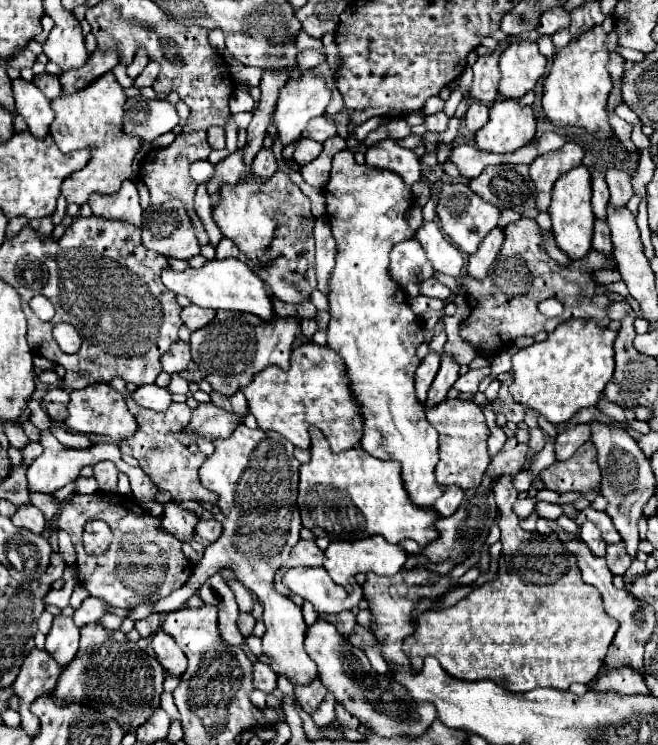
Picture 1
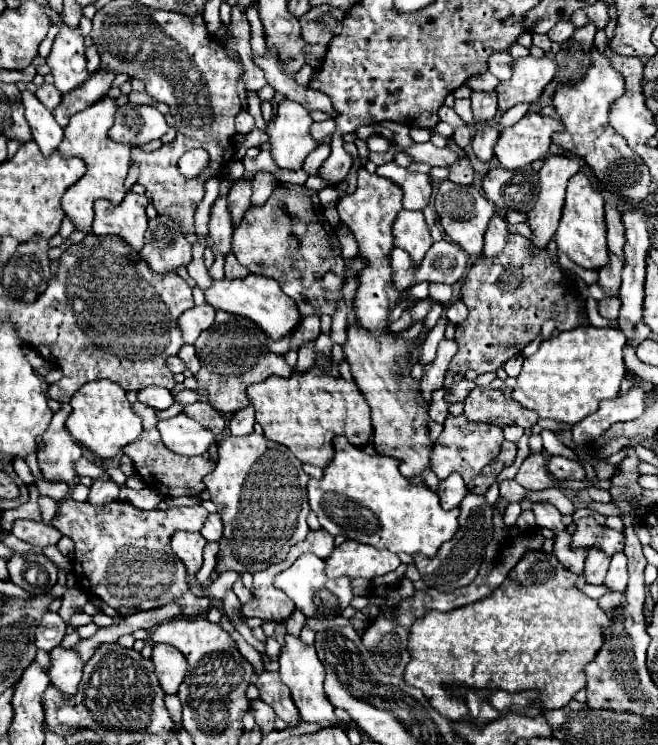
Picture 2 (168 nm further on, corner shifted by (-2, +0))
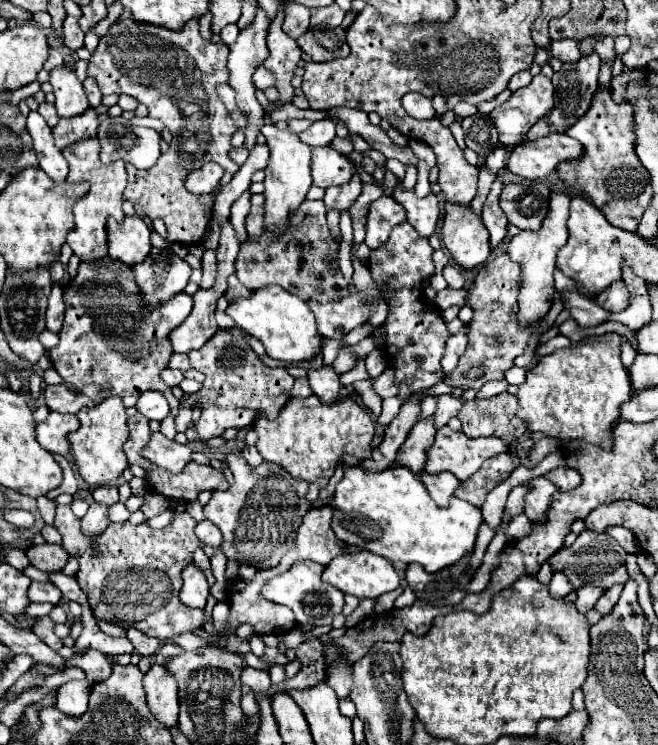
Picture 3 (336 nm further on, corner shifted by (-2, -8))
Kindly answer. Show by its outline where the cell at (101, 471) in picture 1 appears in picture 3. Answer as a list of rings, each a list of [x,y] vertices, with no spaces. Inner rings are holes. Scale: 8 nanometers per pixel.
[[[93,501],[87,515],[81,519],[81,523],[83,523],[83,531],[87,531],[87,535],[97,535],[99,531],[103,531],[109,525],[109,505]]]

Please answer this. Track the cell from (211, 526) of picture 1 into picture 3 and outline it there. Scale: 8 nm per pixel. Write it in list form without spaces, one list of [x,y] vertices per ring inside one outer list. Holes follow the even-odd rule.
[[[201,521],[195,527],[195,533],[197,533],[197,537],[201,539],[203,545],[211,545],[211,547],[219,547],[221,545],[221,531],[209,521]]]

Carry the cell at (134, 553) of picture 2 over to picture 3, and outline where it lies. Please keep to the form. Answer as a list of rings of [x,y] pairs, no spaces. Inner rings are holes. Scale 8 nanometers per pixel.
[[[57,505],[57,515],[55,515],[55,529],[63,537],[63,547],[69,555],[77,557],[79,561],[79,573],[77,573],[77,583],[81,591],[87,595],[89,605],[93,609],[93,615],[97,619],[117,623],[123,629],[135,627],[143,631],[149,637],[157,639],[171,639],[175,635],[187,633],[187,631],[197,631],[205,623],[205,611],[203,609],[193,609],[187,607],[179,601],[179,587],[181,587],[181,569],[193,559],[193,551],[201,545],[197,535],[195,535],[195,525],[197,521],[189,517],[185,511],[177,511],[173,521],[165,529],[151,529],[145,521],[139,525],[133,525],[129,521],[125,523],[109,523],[103,533],[97,537],[89,537],[83,533],[81,523],[73,515],[69,505]]]

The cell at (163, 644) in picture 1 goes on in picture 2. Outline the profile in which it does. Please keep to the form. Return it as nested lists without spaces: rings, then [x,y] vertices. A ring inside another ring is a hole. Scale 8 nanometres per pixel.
[[[161,643],[161,645],[153,645],[151,659],[161,689],[165,691],[165,695],[175,695],[187,671],[187,663],[183,655],[175,647]]]

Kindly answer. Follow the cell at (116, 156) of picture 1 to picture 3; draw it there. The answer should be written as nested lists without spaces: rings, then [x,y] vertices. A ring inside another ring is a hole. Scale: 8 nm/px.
[[[85,137],[69,147],[63,149],[63,157],[69,163],[69,175],[67,179],[73,181],[89,181],[91,189],[85,197],[77,199],[73,205],[75,215],[75,227],[67,233],[67,243],[71,249],[79,255],[83,261],[101,259],[107,255],[107,233],[105,233],[105,221],[107,217],[115,217],[117,221],[123,217],[123,189],[127,185],[127,171],[123,161],[113,161],[109,165],[103,165],[99,159],[99,137]]]

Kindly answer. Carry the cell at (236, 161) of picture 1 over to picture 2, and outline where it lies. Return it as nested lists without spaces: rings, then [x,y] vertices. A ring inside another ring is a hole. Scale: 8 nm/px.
[[[217,199],[211,209],[211,221],[209,221],[209,237],[213,239],[217,251],[225,257],[231,251],[231,235],[233,235],[233,223],[231,215],[227,211],[227,199]]]

